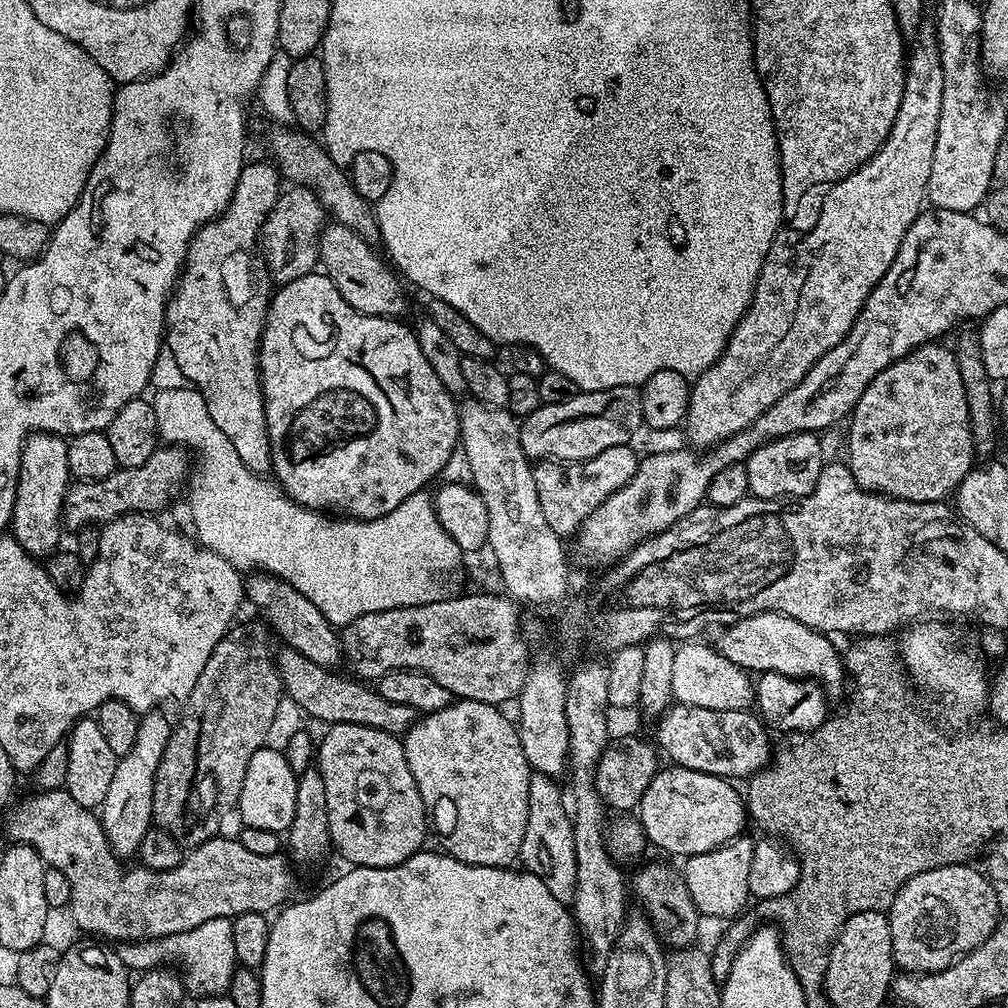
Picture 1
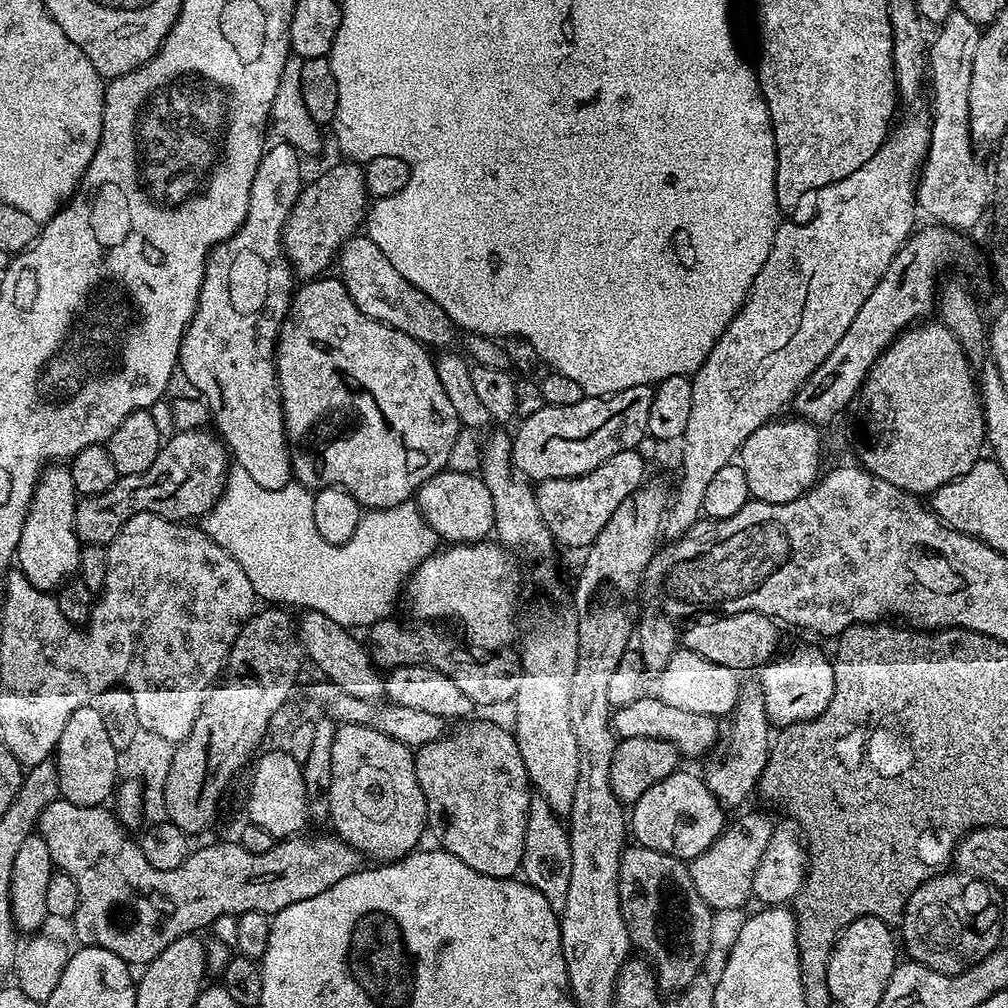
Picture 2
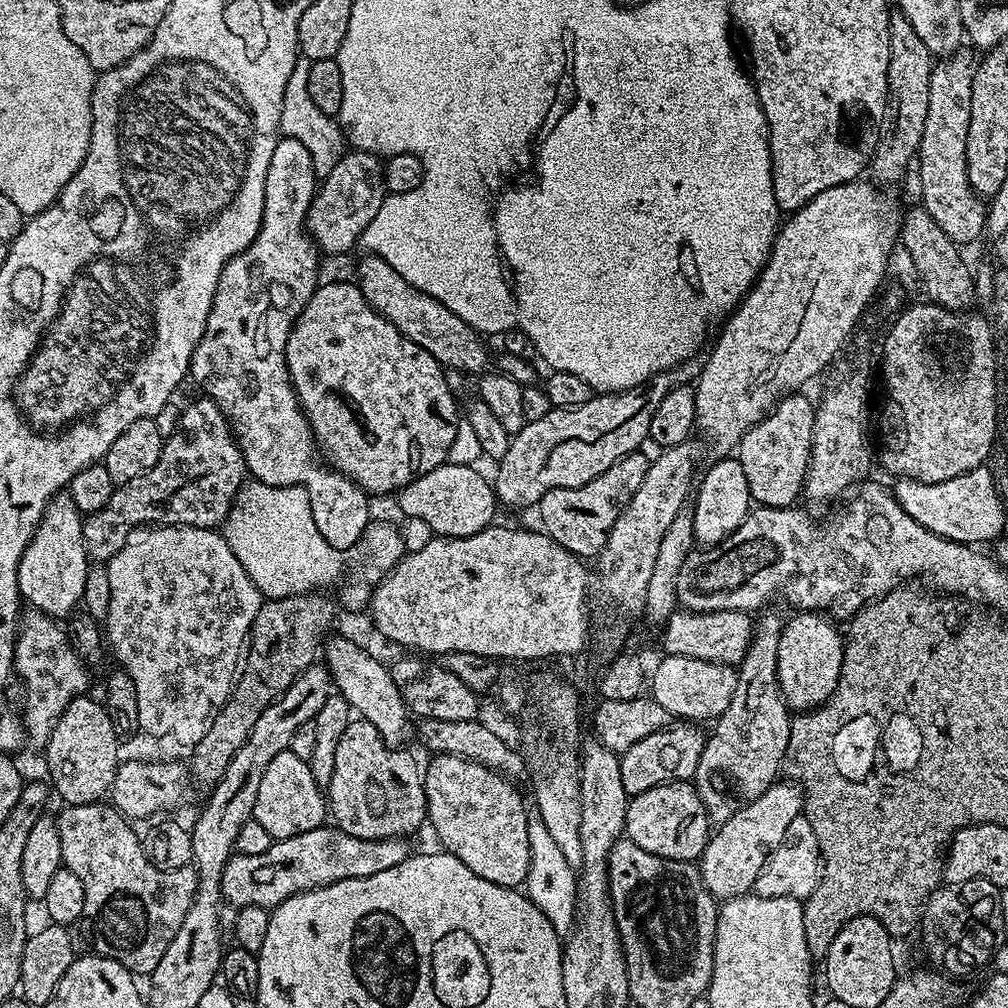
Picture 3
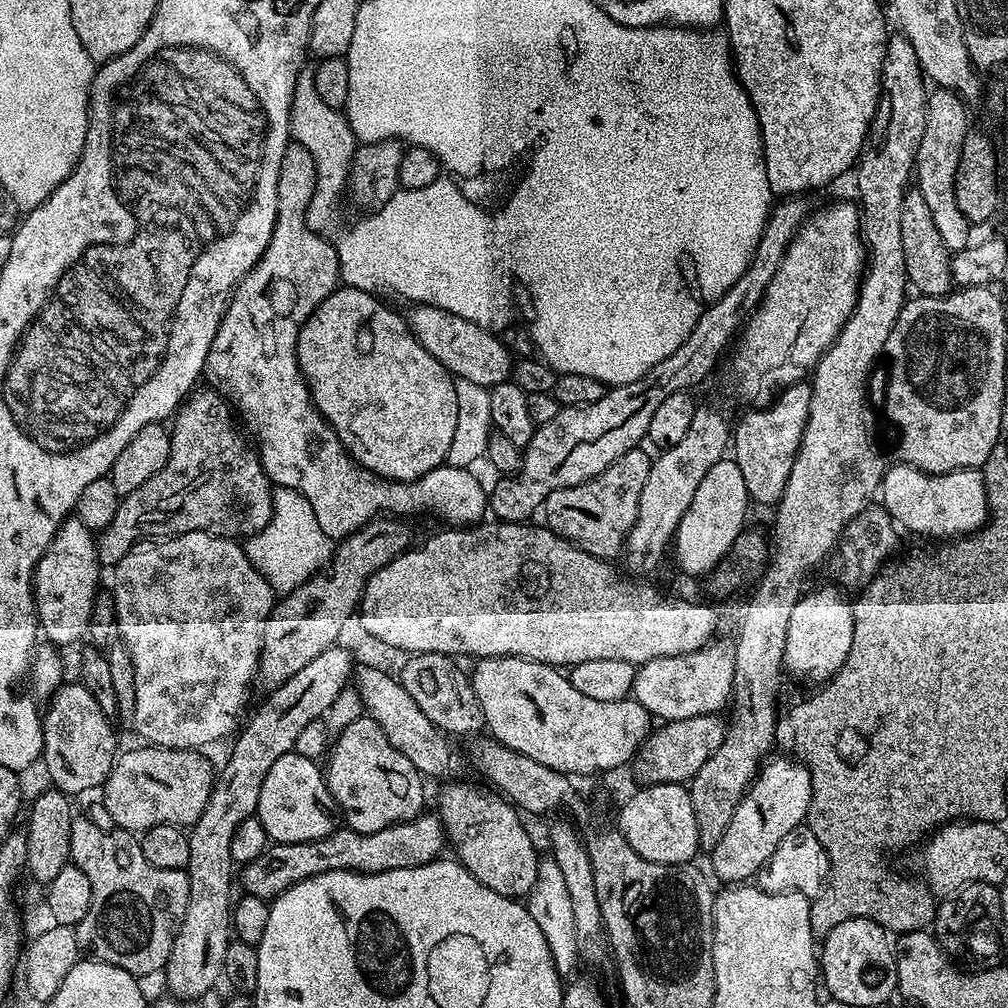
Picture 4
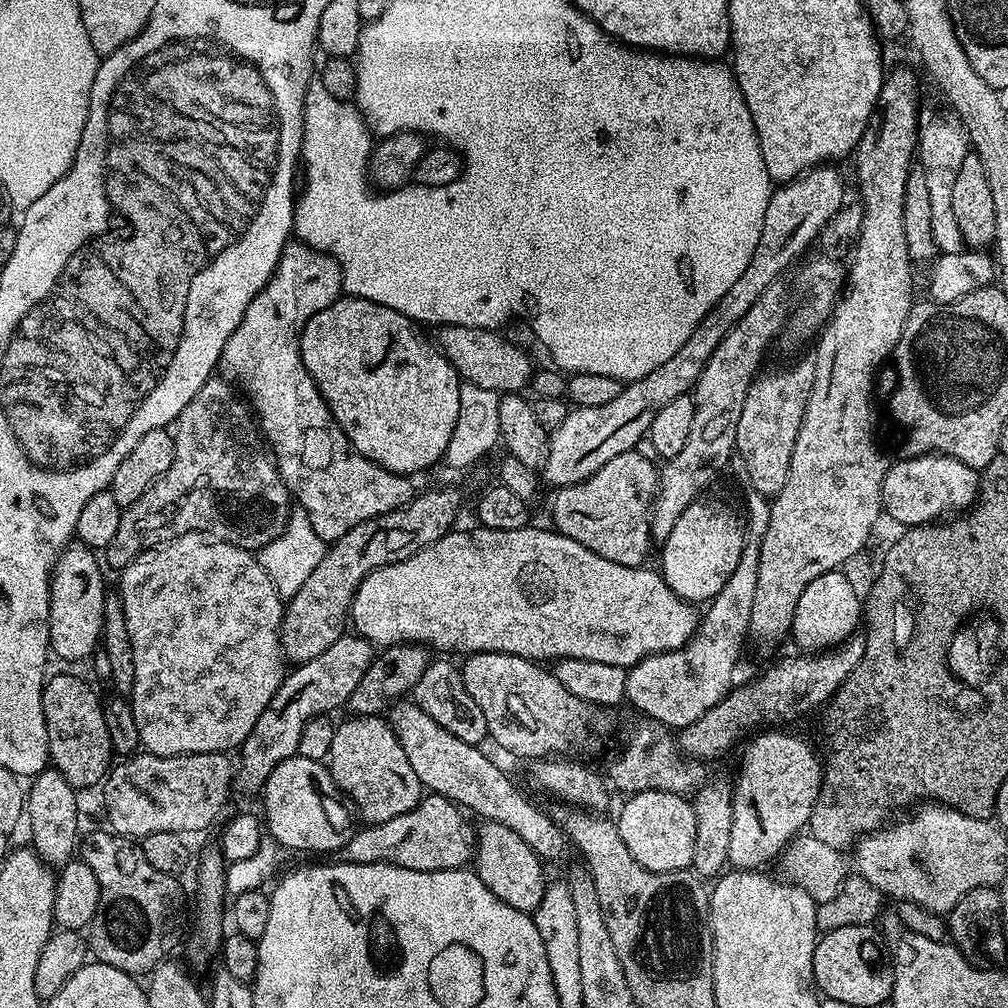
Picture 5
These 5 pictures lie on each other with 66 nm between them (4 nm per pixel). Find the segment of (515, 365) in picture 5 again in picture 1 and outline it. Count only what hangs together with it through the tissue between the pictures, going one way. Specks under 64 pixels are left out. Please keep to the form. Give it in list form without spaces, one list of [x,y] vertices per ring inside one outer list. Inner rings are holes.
[[[335,222],[329,223],[320,234],[320,264],[336,284],[338,294],[342,294],[342,298],[364,316],[403,317],[408,308],[408,300],[404,297],[405,285],[393,265],[376,251],[357,232]]]

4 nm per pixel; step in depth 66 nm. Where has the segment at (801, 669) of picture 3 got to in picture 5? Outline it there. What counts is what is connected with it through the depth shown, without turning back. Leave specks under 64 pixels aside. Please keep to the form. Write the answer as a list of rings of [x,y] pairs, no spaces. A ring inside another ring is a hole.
[[[837,570],[822,574],[822,578],[814,578],[806,590],[802,590],[802,598],[794,606],[794,622],[790,633],[796,639],[797,649],[808,654],[831,650],[843,640],[848,639],[862,624],[862,596],[856,593],[852,580]]]

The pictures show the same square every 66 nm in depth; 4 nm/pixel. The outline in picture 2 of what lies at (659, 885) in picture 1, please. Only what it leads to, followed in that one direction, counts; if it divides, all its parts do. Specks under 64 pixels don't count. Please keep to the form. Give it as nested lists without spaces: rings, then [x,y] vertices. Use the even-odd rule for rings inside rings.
[[[639,846],[625,847],[620,854],[618,866],[618,894],[632,948],[641,952],[637,953],[656,973],[656,983],[661,993],[675,994],[684,991],[703,973],[700,971],[704,968],[704,959],[712,948],[712,916],[714,917],[713,909],[709,908],[702,894],[698,894],[694,878],[690,878],[688,864],[677,856],[662,854],[658,850]]]

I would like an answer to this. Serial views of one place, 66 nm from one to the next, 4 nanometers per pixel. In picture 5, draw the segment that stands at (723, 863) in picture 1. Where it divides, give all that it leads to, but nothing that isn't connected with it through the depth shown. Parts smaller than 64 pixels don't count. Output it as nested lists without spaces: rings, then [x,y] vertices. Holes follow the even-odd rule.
[[[780,730],[768,731],[772,732],[761,731],[759,734],[756,734],[761,734],[761,736],[754,737],[753,740],[745,746],[744,757],[740,760],[740,777],[734,780],[734,787],[732,789],[732,825],[730,826],[730,848],[728,850],[727,863],[736,870],[760,870],[768,866],[764,864],[770,863],[771,860],[773,863],[773,861],[779,857],[780,853],[783,852],[784,848],[787,846],[788,841],[807,825],[814,802],[820,793],[820,780],[824,776],[821,757],[819,755],[816,757],[815,750],[812,749],[802,737],[795,736],[792,732],[776,732]]]

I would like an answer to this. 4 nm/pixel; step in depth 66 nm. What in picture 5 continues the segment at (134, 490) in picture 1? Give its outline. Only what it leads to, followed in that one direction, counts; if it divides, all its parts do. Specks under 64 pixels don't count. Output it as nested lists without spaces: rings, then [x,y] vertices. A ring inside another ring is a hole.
[[[223,378],[206,381],[202,390],[198,390],[198,394],[186,402],[179,420],[175,421],[174,462],[170,462],[170,470],[166,470],[166,474],[162,474],[162,478],[158,478],[158,482],[154,482],[150,490],[138,498],[138,502],[121,511],[118,531],[110,546],[102,552],[106,564],[108,559],[107,567],[123,570],[147,548],[165,544],[167,540],[177,540],[187,532],[211,534],[217,540],[225,540],[249,550],[259,550],[274,542],[274,538],[283,534],[294,504],[276,468],[275,459],[263,443],[256,444],[256,436],[258,440],[258,424],[254,413],[238,395],[237,389]]]

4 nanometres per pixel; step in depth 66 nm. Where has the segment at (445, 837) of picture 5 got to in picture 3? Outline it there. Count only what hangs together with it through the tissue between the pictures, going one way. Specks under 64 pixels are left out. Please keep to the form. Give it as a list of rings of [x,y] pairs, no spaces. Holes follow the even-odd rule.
[[[321,826],[306,830],[306,834],[294,834],[294,838],[273,842],[266,854],[234,854],[226,862],[220,891],[223,899],[232,903],[233,909],[262,906],[271,910],[286,902],[286,898],[301,896],[315,888],[382,874],[382,870],[398,866],[410,855],[408,843],[407,839],[399,836],[385,840],[354,838],[354,834],[346,834],[346,830],[341,828]]]

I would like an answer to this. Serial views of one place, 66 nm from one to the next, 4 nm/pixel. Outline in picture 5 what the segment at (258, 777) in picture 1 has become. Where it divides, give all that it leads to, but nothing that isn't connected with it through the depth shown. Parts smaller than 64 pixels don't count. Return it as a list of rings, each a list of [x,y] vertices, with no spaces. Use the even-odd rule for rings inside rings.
[[[299,754],[278,762],[278,766],[274,766],[270,778],[264,784],[263,796],[262,820],[266,825],[267,835],[275,840],[281,849],[336,854],[354,831],[353,813],[340,789],[332,781],[327,763]]]

